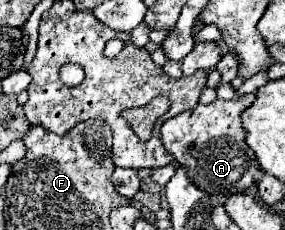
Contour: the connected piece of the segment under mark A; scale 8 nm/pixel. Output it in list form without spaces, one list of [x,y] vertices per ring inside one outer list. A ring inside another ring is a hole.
[[[246,94],[238,100],[216,100],[208,106],[194,106],[190,112],[182,112],[162,124],[162,144],[164,148],[174,156],[174,160],[188,170],[188,178],[192,184],[196,184],[200,190],[214,194],[214,196],[230,196],[230,194],[242,194],[246,192],[254,182],[256,174],[260,170],[254,152],[246,146],[246,130],[242,128],[240,114],[254,102],[254,94]]]

